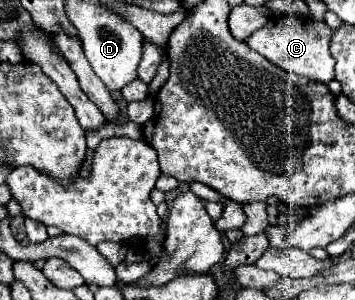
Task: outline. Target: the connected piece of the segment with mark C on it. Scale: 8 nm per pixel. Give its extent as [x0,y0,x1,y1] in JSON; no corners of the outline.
[245,16,335,84]

